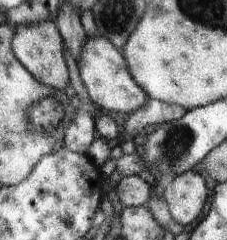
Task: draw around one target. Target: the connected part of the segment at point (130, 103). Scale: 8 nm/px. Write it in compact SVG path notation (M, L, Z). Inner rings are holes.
M98 33L93 36L86 36L85 42L81 46L81 54L77 56L77 62L85 92L87 92L90 100L101 109L131 114L135 110L140 110L141 106L145 106L150 100L148 94L145 94L136 79L132 77L123 51L117 50L107 38L103 38Z

